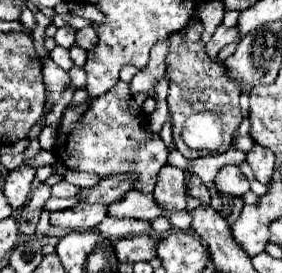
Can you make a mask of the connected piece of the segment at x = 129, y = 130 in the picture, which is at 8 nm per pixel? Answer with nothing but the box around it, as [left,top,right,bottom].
[54,80,168,192]

